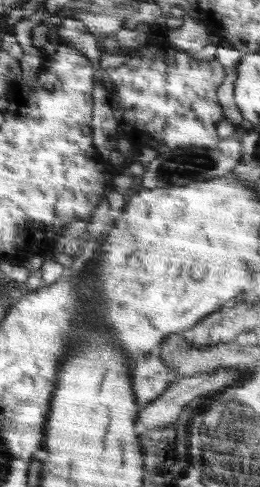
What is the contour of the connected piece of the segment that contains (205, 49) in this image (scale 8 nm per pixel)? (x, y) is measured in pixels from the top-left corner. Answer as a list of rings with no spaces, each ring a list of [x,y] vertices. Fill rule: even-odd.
[[[184,17],[179,28],[167,31],[167,38],[173,47],[193,55],[195,59],[213,59],[216,57],[217,44],[211,41],[210,33],[200,18]]]

